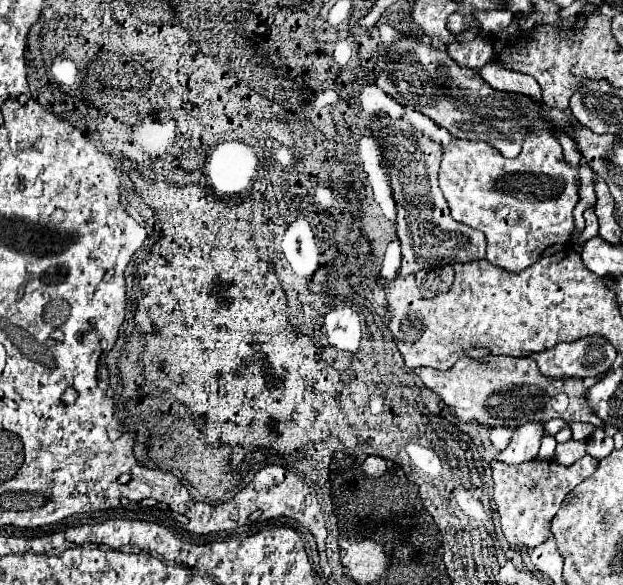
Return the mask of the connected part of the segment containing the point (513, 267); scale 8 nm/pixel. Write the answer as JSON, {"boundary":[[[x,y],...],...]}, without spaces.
{"boundary":[[[535,121],[533,125],[533,131],[529,133],[529,137],[525,137],[523,141],[523,149],[519,153],[519,157],[515,159],[505,159],[495,147],[491,147],[489,143],[483,143],[483,141],[463,141],[463,139],[455,139],[445,151],[443,151],[443,159],[441,159],[441,169],[439,169],[439,187],[449,203],[449,209],[451,209],[451,215],[455,221],[459,223],[465,223],[477,231],[483,231],[485,237],[487,237],[487,261],[497,265],[497,267],[503,267],[511,273],[519,273],[527,267],[531,267],[539,257],[543,257],[543,253],[549,249],[549,251],[561,251],[565,249],[567,241],[569,241],[569,235],[573,233],[573,209],[577,205],[577,193],[579,193],[579,185],[575,185],[575,169],[571,169],[565,161],[563,161],[563,149],[559,145],[559,141],[553,137],[553,133],[549,131],[549,125],[547,123],[541,123],[541,121]]]}

